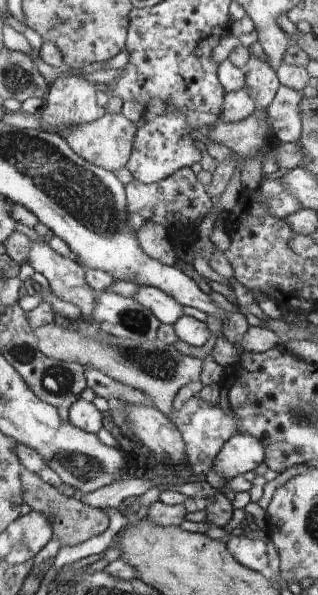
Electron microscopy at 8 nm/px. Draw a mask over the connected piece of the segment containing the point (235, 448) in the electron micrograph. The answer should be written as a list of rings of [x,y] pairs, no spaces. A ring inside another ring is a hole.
[[[235,434],[215,458],[214,470],[225,480],[257,469],[266,458],[266,447],[251,434]]]

